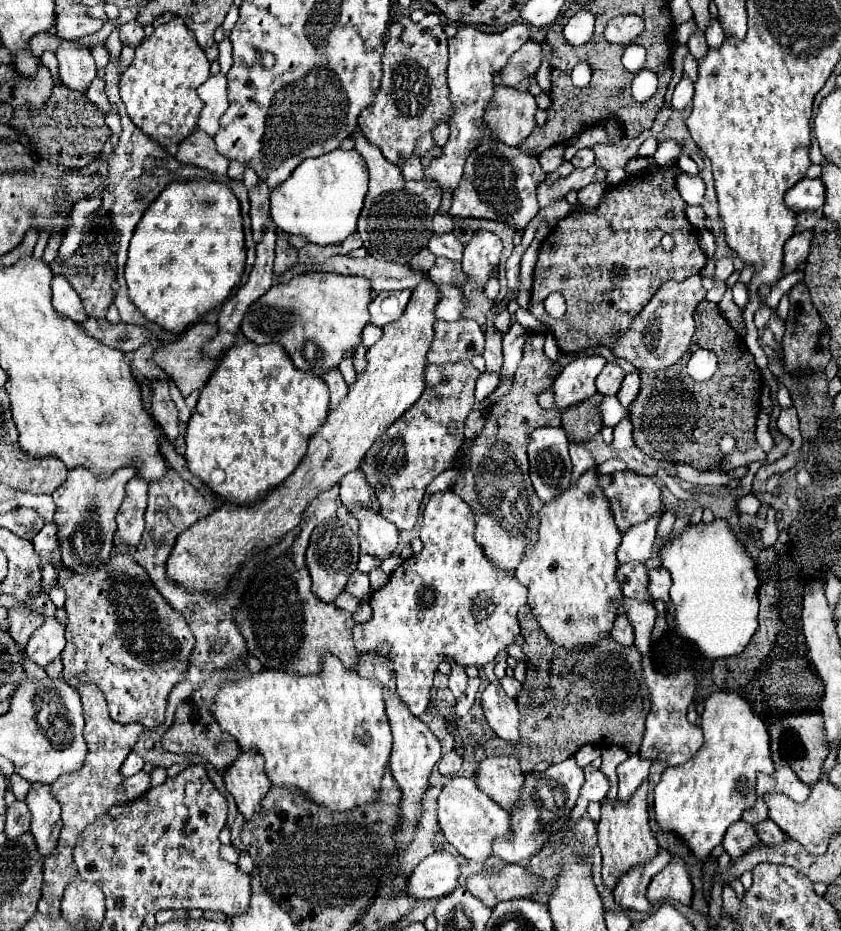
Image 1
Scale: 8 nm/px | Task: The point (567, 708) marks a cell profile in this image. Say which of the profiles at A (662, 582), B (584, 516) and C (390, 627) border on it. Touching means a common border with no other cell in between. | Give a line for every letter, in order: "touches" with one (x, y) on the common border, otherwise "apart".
A: apart
B: touches (555, 642)
C: touches (517, 617)

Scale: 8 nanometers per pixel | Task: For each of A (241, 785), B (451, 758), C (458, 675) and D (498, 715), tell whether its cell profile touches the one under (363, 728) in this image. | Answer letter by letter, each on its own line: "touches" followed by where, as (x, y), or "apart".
A: touches (263, 759)
B: apart
C: apart
D: apart

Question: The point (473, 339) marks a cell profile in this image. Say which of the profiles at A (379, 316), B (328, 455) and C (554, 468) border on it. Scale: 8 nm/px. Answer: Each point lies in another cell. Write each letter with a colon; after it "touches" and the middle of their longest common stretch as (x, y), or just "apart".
A: apart
B: touches (431, 342)
C: apart

